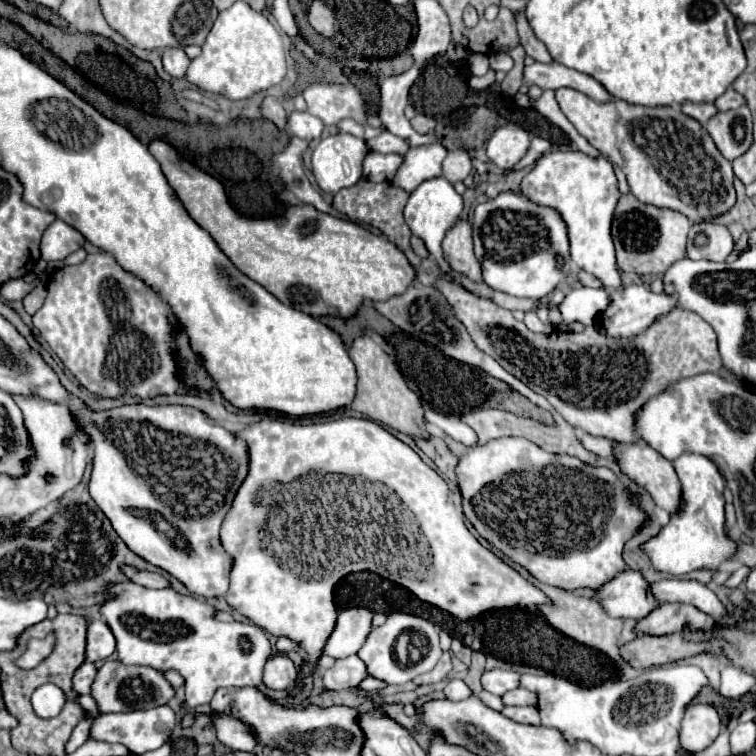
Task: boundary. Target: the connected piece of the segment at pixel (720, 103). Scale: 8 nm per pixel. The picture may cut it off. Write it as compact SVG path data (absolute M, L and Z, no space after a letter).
M729 87L721 97L717 97L715 101L715 107L719 109L719 111L727 111L727 109L737 109L737 107L741 107L743 103L745 103L745 99L733 89L733 87Z

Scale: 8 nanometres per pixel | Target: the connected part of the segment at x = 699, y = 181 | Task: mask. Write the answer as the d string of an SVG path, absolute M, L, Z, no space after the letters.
M557 89L555 95L577 131L623 169L639 201L681 211L695 223L733 207L731 163L717 151L703 125L683 115L679 107L641 107L621 99L599 103L575 89Z

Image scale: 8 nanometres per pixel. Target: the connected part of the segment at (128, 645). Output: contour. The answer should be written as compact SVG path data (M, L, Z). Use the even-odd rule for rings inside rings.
M133 581L107 583L101 593L105 595L99 611L113 631L117 641L117 657L125 665L149 665L159 671L175 669L185 677L187 689L187 705L207 705L219 687L247 687L261 685L263 681L263 665L271 655L271 643L267 633L257 625L245 625L239 621L225 623L217 621L217 609L207 601L195 599L191 595L179 595L173 589L147 589Z

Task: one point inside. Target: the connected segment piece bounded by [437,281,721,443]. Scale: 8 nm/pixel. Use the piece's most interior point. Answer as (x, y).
(598, 383)

